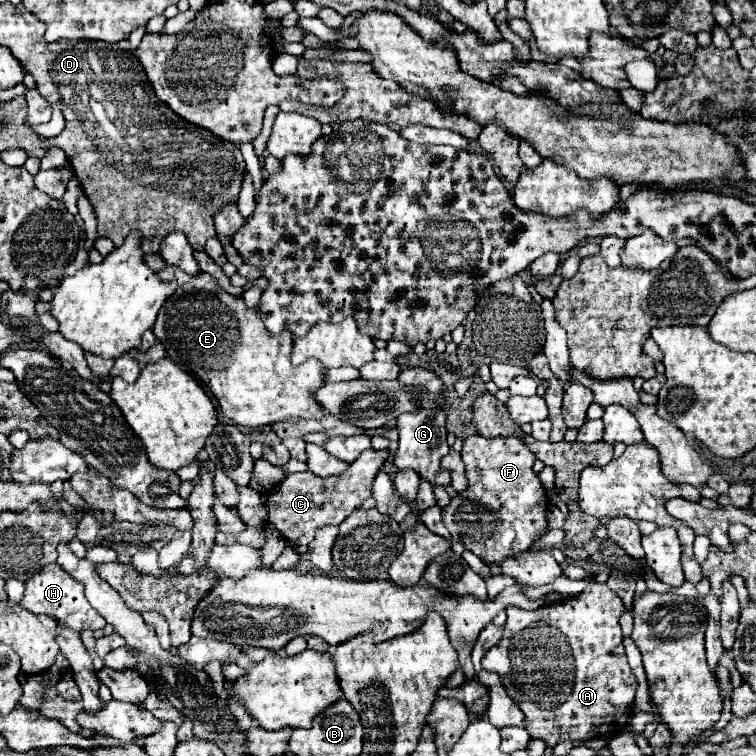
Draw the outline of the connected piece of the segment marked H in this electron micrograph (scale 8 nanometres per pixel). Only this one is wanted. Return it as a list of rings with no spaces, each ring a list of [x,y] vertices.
[[[50,563],[46,567],[42,567],[40,573],[36,573],[32,579],[28,579],[26,593],[20,599],[20,605],[34,615],[48,615],[56,621],[62,621],[68,627],[72,627],[74,631],[82,631],[82,629],[96,631],[106,625],[104,617],[98,615],[98,611],[86,601],[84,587],[78,581],[74,581],[58,563]]]

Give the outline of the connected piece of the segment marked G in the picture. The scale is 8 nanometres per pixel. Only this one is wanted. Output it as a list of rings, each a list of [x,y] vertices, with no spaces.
[[[410,367],[404,369],[398,375],[398,383],[404,383],[404,387],[424,387],[424,391],[428,391],[428,395],[424,395],[424,403],[420,403],[420,411],[412,411],[412,413],[404,413],[398,415],[396,419],[396,429],[400,431],[400,447],[394,455],[394,465],[398,469],[414,469],[416,473],[420,473],[422,479],[430,481],[430,483],[438,483],[438,485],[448,485],[450,483],[450,473],[444,471],[440,467],[440,459],[444,455],[448,455],[450,447],[446,443],[446,413],[442,407],[438,407],[438,393],[442,389],[440,379],[436,377],[434,371],[422,369],[422,367]]]

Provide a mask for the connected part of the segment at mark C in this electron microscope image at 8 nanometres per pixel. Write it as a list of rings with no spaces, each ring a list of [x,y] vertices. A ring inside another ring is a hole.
[[[364,451],[346,473],[336,477],[318,477],[312,471],[290,473],[282,479],[274,489],[268,491],[268,527],[276,529],[288,543],[292,545],[308,545],[314,539],[314,531],[322,525],[338,525],[342,523],[354,509],[358,509],[372,491],[372,483],[384,461],[388,459],[388,451]]]

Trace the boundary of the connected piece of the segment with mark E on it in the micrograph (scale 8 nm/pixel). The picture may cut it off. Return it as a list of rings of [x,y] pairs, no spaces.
[[[166,265],[156,275],[166,281],[186,279],[188,291],[178,291],[168,299],[168,303],[164,303],[152,331],[156,339],[166,347],[168,357],[176,365],[180,365],[184,371],[196,375],[210,389],[210,393],[216,397],[220,405],[220,411],[228,419],[244,427],[262,427],[262,425],[272,425],[276,421],[286,421],[286,419],[320,419],[322,417],[322,409],[312,399],[312,391],[324,385],[324,367],[312,358],[298,367],[290,363],[292,339],[294,339],[290,331],[282,331],[282,335],[272,335],[266,329],[264,321],[256,315],[256,311],[246,309],[242,297],[234,297],[222,291],[216,279],[208,273],[188,275],[176,265]]]

